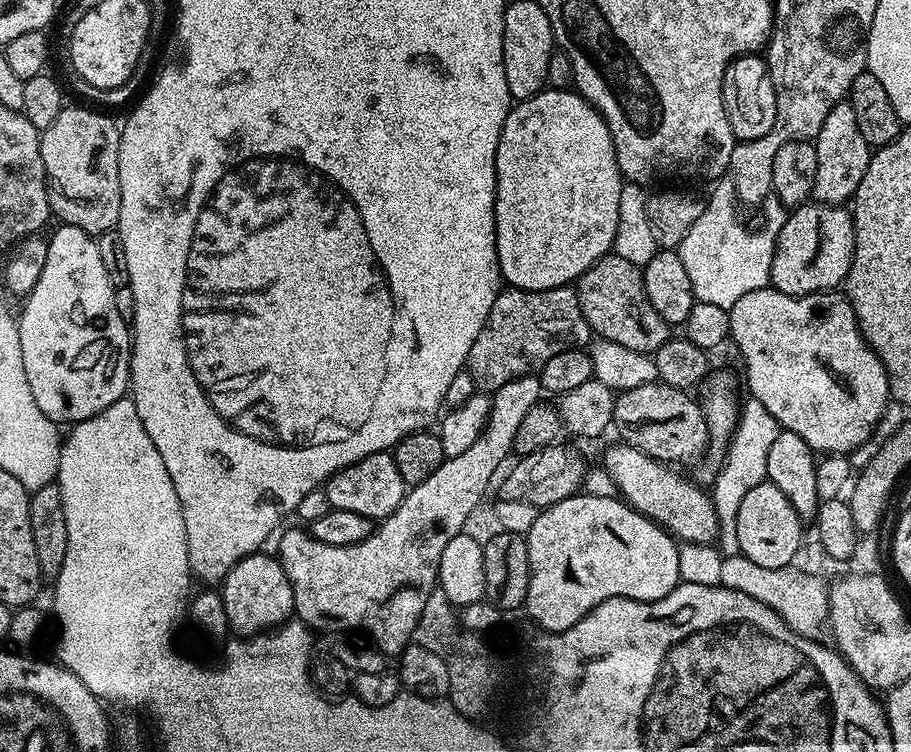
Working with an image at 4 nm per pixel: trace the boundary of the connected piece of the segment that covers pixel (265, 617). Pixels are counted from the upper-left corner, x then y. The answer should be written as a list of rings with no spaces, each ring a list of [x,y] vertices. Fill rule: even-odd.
[[[261,550],[242,558],[222,581],[226,618],[233,633],[255,634],[261,630],[271,630],[293,615],[296,603],[290,578],[279,559],[275,555],[267,556],[266,553]]]

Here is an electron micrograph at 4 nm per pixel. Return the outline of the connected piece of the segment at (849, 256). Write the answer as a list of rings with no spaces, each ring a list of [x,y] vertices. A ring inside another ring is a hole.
[[[805,202],[785,215],[784,225],[778,230],[774,262],[770,266],[771,287],[791,296],[805,296],[811,292],[830,292],[839,289],[847,281],[855,249],[856,221],[847,207],[839,204]]]

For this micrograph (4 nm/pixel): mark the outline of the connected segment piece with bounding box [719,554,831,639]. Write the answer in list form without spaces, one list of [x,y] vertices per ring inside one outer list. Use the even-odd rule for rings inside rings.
[[[738,554],[724,558],[719,584],[770,606],[799,636],[813,639],[818,636],[820,626],[827,623],[831,591],[822,577],[803,573],[796,567],[792,564],[782,568],[760,566]]]

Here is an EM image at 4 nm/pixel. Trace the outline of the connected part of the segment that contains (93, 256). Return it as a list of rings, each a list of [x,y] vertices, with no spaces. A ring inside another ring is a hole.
[[[61,223],[59,227],[60,229],[53,236],[47,237],[46,266],[42,266],[42,274],[38,274],[38,282],[34,286],[34,290],[29,292],[23,301],[24,309],[18,312],[18,323],[22,342],[22,366],[26,370],[26,382],[30,382],[30,394],[34,394],[34,402],[38,402],[38,410],[42,410],[42,414],[46,414],[46,418],[53,420],[57,426],[71,426],[80,420],[94,418],[94,414],[106,410],[106,406],[125,399],[130,388],[132,337],[129,321],[124,320],[122,314],[118,314],[118,309],[114,307],[116,289],[113,288],[106,267],[102,264],[97,241],[89,236],[86,230],[78,230],[78,226]]]

